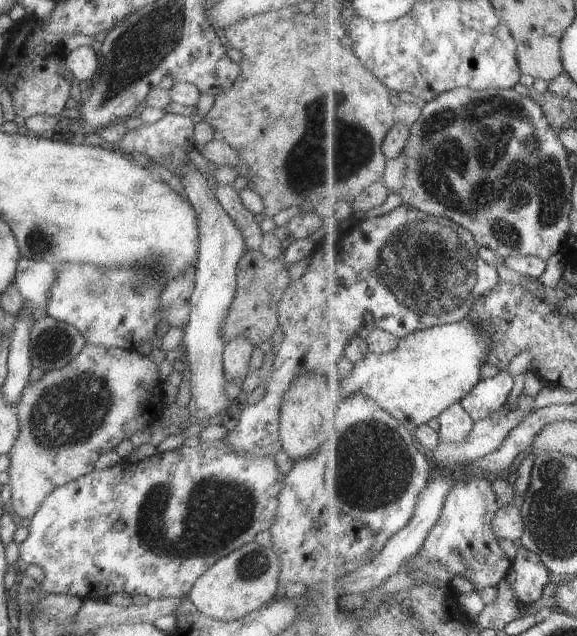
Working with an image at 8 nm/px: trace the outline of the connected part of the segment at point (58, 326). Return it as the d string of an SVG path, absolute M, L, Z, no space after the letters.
M46 316L39 321L35 321L33 328L31 328L30 357L32 366L41 368L45 373L59 370L69 364L85 348L85 343L85 338L81 336L81 332L75 326Z

